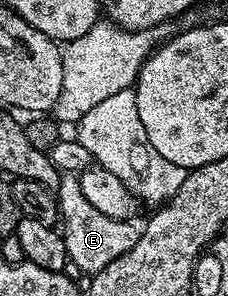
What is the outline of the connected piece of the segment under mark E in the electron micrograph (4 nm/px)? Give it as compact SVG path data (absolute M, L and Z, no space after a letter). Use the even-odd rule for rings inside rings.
M66 175L58 182L56 190L58 212L60 214L60 232L66 244L66 255L71 266L75 265L85 275L95 275L108 267L117 257L136 247L139 230L129 221L108 219L101 211L96 211L80 187L78 177Z

